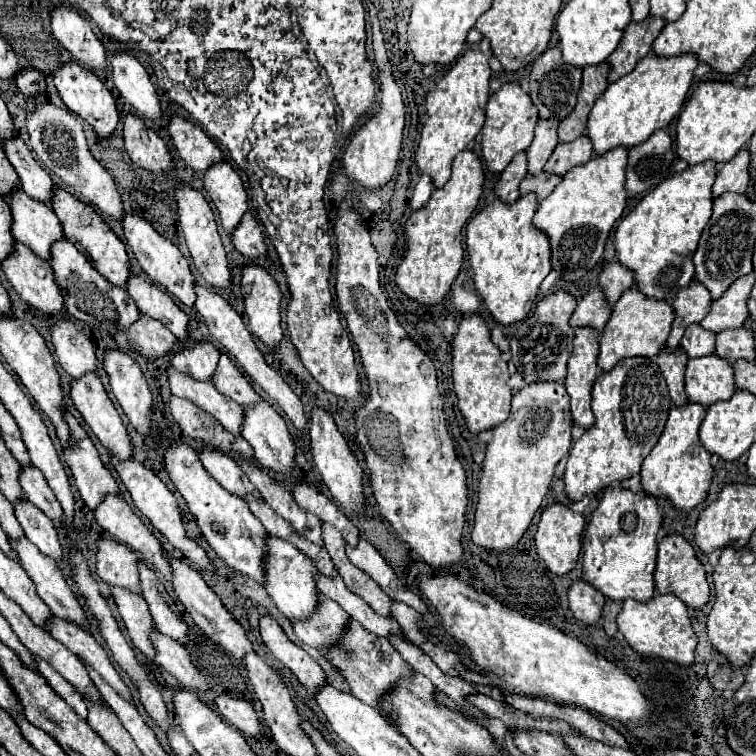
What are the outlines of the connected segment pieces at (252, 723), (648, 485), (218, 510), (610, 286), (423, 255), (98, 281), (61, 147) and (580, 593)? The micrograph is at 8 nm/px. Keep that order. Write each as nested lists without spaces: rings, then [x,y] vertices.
[[[217,696],[213,700],[217,712],[223,716],[223,720],[231,726],[235,726],[245,736],[259,736],[261,734],[261,722],[257,718],[257,712],[253,710],[253,704],[231,698],[231,696]]]
[[[685,404],[685,408],[671,408],[665,430],[641,466],[641,490],[651,498],[665,498],[677,512],[689,512],[697,504],[705,502],[713,468],[709,464],[711,454],[699,440],[699,426],[705,418],[701,404]]]
[[[171,442],[163,452],[163,464],[169,474],[169,480],[173,482],[175,490],[181,494],[181,498],[187,504],[187,510],[193,514],[193,518],[203,522],[199,524],[199,530],[203,538],[209,542],[209,546],[215,550],[215,554],[233,570],[257,580],[261,584],[261,528],[259,520],[249,512],[247,502],[231,492],[227,492],[217,480],[209,476],[209,472],[203,468],[197,452],[185,444],[185,442]]]
[[[617,262],[609,264],[599,276],[599,288],[605,294],[609,306],[615,306],[621,294],[631,286],[633,286],[633,272],[625,272],[625,268],[621,268],[621,264]]]
[[[463,150],[453,160],[449,182],[443,188],[433,192],[427,206],[423,206],[421,210],[409,216],[405,224],[407,252],[397,266],[395,284],[407,298],[415,300],[417,304],[423,304],[423,306],[439,304],[447,296],[455,276],[459,274],[463,264],[461,232],[465,222],[477,208],[479,196],[483,192],[483,180],[485,176],[483,176],[483,166],[479,156],[471,150]]]
[[[57,240],[51,246],[51,258],[49,264],[53,268],[53,276],[55,282],[63,294],[65,300],[65,310],[67,314],[71,314],[75,320],[81,320],[89,326],[111,326],[111,328],[127,328],[129,324],[133,324],[133,320],[137,320],[139,310],[133,304],[133,300],[129,298],[129,294],[119,288],[113,286],[109,280],[105,280],[105,276],[101,276],[93,264],[75,248],[73,242],[65,240]]]
[[[35,102],[25,112],[25,122],[27,122],[31,150],[37,154],[39,162],[49,172],[53,172],[75,196],[79,196],[83,202],[87,202],[95,210],[117,220],[125,216],[121,196],[115,188],[111,174],[91,156],[85,134],[83,134],[83,126],[69,110],[63,110],[51,102]]]
[[[575,580],[569,588],[569,606],[577,620],[585,622],[587,626],[597,626],[601,612],[603,612],[605,596],[591,588],[591,584],[583,580]]]

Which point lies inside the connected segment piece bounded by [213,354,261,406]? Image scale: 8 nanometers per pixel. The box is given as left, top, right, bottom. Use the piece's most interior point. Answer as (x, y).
(228, 380)

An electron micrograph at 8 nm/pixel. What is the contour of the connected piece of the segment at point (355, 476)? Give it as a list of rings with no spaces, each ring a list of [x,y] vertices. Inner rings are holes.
[[[313,408],[311,410],[311,420],[309,420],[309,442],[311,442],[311,454],[317,470],[323,476],[323,482],[331,490],[333,498],[345,508],[345,510],[361,510],[365,496],[363,496],[363,470],[355,458],[355,454],[349,450],[345,438],[337,430],[333,416],[327,414],[323,408]]]

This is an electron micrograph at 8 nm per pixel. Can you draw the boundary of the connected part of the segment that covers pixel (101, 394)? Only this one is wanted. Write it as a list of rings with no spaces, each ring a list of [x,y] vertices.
[[[87,372],[87,374],[83,374],[79,380],[71,380],[69,386],[71,386],[69,394],[71,394],[73,406],[75,406],[77,412],[83,416],[83,420],[85,420],[85,424],[91,428],[91,432],[99,438],[99,442],[101,442],[109,452],[113,452],[117,458],[121,458],[121,460],[131,458],[131,454],[133,454],[131,440],[129,440],[129,436],[127,436],[127,430],[125,430],[125,426],[123,426],[123,422],[121,422],[121,416],[117,414],[113,402],[109,400],[109,396],[107,396],[107,392],[105,392],[99,376],[93,374],[93,372]]]

